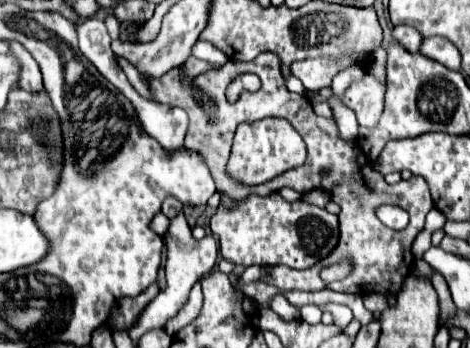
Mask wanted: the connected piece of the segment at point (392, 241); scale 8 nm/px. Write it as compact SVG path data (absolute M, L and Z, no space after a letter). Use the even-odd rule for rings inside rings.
M261 53L257 59L251 63L243 61L227 61L219 71L207 71L203 75L197 75L193 79L185 79L183 67L175 67L163 77L145 77L143 79L151 91L151 95L167 105L181 107L189 113L189 131L185 137L185 149L199 153L205 161L207 167L211 169L211 175L215 179L217 191L221 195L221 205L231 209L237 201L245 199L251 193L251 187L235 185L233 179L227 177L225 165L229 159L231 151L231 141L235 135L235 129L243 121L257 121L263 117L285 117L303 137L307 143L307 161L283 175L287 179L287 187L299 191L299 193L309 193L313 189L325 189L331 193L331 201L335 201L341 207L341 219L339 219L339 243L337 247L319 263L315 263L309 269L297 271L285 265L279 267L261 267L260 279L267 285L273 285L283 291L319 291L319 289L333 289L333 291L343 291L343 293L355 293L355 295L365 295L365 293L399 293L403 279L409 275L411 265L413 265L413 255L411 255L411 243L417 237L417 233L425 225L425 215L433 209L433 199L427 187L427 181L423 177L411 177L409 181L399 181L397 185L387 185L381 173L375 173L371 169L371 161L367 161L363 149L359 149L357 141L343 141L339 137L339 129L335 119L325 119L317 117L311 109L311 101L305 95L297 95L287 91L283 83L283 75L279 69L279 59L273 53ZM241 73L255 73L261 79L261 89L251 95L243 95L237 103L229 103L225 99L225 89L227 85ZM323 169L329 169L329 175L321 175ZM379 205L397 205L403 207L409 213L409 225L401 231L393 231L385 227L377 215L375 209ZM343 259L351 259L355 263L353 271L349 277L341 283L325 285L323 279L319 277L321 273L321 263L333 265Z

